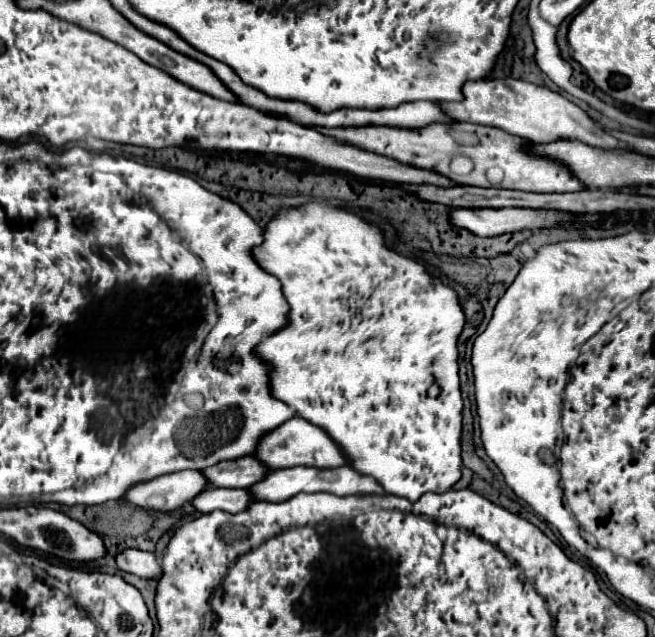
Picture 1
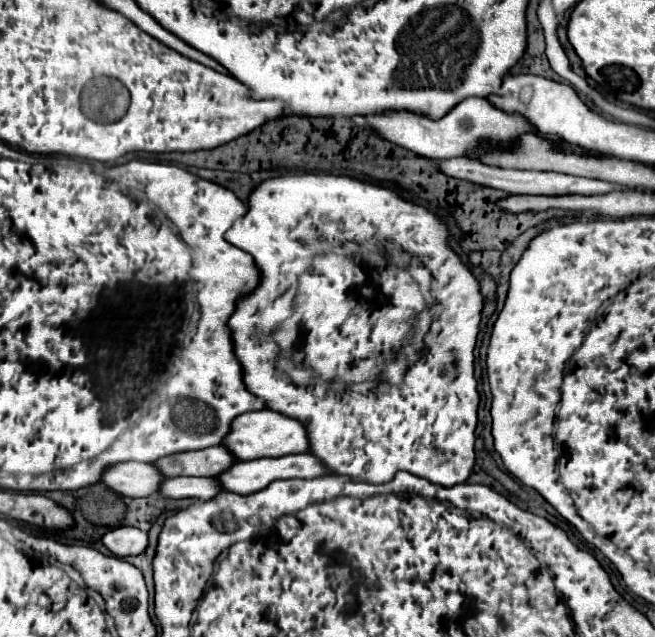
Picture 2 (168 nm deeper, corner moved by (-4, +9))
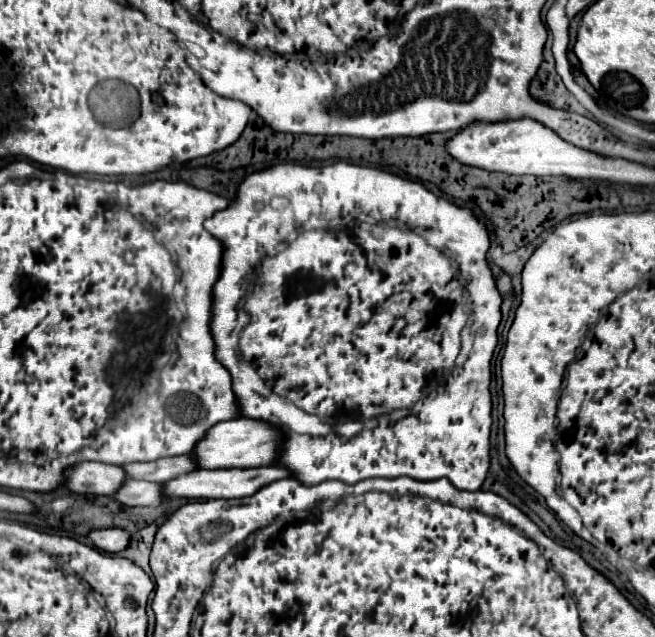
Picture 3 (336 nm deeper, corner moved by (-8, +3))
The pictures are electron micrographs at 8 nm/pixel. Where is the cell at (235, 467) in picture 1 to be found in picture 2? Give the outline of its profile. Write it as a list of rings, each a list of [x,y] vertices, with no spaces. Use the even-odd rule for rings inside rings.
[[[207,447],[201,451],[173,453],[171,457],[161,457],[153,465],[163,473],[163,477],[195,475],[195,477],[217,477],[227,467],[235,463],[235,457],[223,447]]]

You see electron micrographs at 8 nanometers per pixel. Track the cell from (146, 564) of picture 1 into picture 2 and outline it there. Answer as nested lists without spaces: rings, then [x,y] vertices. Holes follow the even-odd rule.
[[[115,527],[103,535],[103,545],[117,557],[137,555],[147,547],[147,533],[135,527]]]

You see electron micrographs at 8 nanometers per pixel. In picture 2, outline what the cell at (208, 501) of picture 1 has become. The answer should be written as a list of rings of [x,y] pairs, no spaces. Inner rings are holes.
[[[173,477],[161,481],[159,495],[169,499],[185,499],[185,497],[197,497],[201,501],[213,499],[221,491],[219,483],[215,479],[205,477]]]

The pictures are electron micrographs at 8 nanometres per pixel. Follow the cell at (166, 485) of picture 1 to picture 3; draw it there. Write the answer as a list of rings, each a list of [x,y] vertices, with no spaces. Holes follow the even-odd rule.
[[[85,461],[79,467],[71,467],[71,475],[67,475],[65,487],[75,493],[91,493],[91,495],[115,495],[123,483],[129,479],[123,467],[105,465],[95,461]]]

